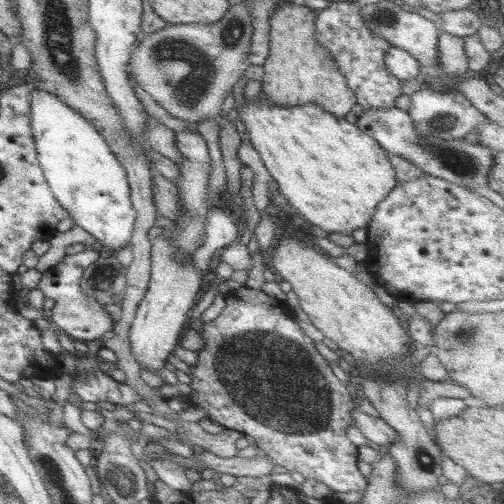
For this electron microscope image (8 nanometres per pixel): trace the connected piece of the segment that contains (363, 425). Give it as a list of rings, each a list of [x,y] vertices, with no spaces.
[[[360,408],[353,410],[353,422],[368,439],[369,444],[378,449],[388,448],[399,434],[384,419],[364,413]]]

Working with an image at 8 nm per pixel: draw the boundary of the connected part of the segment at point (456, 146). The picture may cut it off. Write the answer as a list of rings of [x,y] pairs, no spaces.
[[[398,108],[371,109],[358,117],[355,126],[368,134],[386,153],[409,160],[416,168],[429,176],[449,181],[450,184],[470,189],[487,186],[490,169],[494,166],[492,151],[480,144],[470,144],[464,139],[438,140],[434,136],[420,136],[408,112]]]

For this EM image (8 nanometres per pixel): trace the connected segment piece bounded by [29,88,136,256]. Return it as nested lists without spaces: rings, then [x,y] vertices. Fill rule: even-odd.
[[[32,89],[30,127],[36,155],[44,179],[75,225],[94,236],[97,249],[110,256],[130,245],[136,211],[130,200],[130,188],[116,156],[100,132],[69,108],[57,95]],[[107,249],[111,249],[108,252]]]

